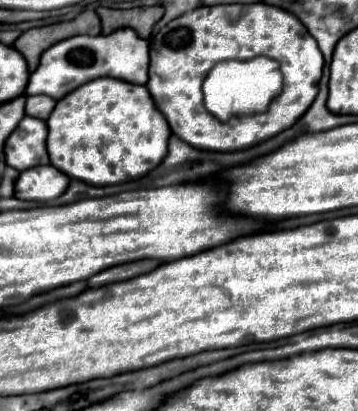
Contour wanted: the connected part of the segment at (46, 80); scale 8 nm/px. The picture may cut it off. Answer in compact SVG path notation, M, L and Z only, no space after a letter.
M121 28L107 36L73 36L53 44L49 50L41 54L41 62L37 70L31 74L25 94L45 94L53 100L61 100L75 88L91 82L95 78L117 78L131 84L147 82L147 66L149 66L149 42L139 38L135 30Z

